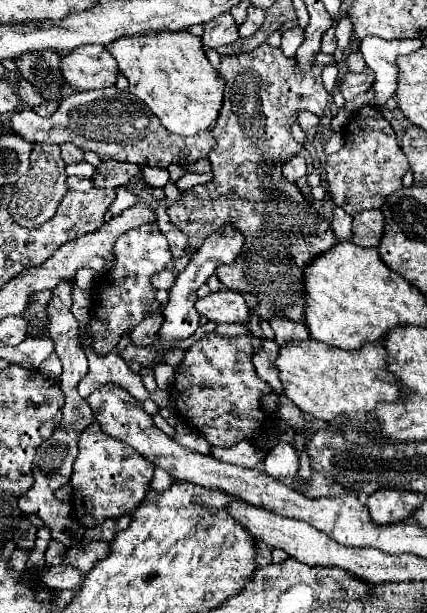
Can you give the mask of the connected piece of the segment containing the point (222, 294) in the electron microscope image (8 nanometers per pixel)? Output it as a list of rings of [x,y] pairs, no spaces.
[[[219,290],[195,302],[195,310],[207,320],[221,324],[241,324],[247,326],[251,320],[251,310],[245,304],[243,296],[233,290]]]

